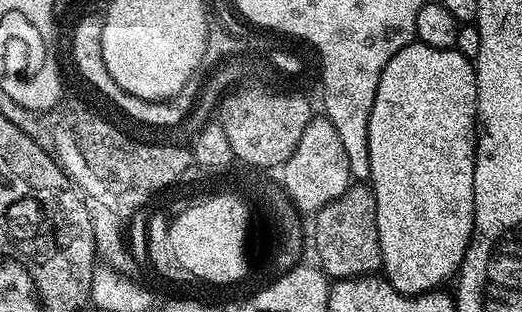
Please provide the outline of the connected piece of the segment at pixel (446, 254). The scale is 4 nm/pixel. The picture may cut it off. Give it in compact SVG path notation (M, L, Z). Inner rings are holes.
M415 40L401 48L385 64L379 77L373 100L373 112L369 112L369 185L377 204L377 236L381 240L383 257L382 273L391 287L399 294L428 294L431 290L446 287L446 282L456 277L459 266L471 242L475 230L475 197L473 196L473 172L475 171L475 143L477 141L477 76L472 59L452 48L442 50Z

